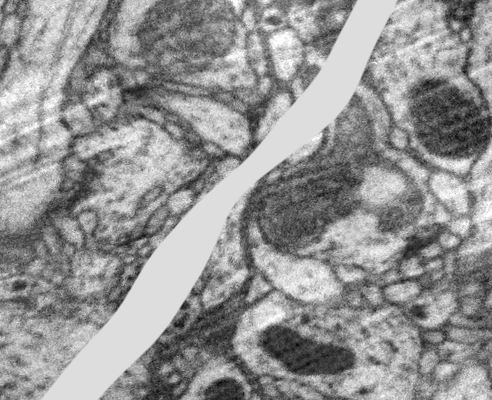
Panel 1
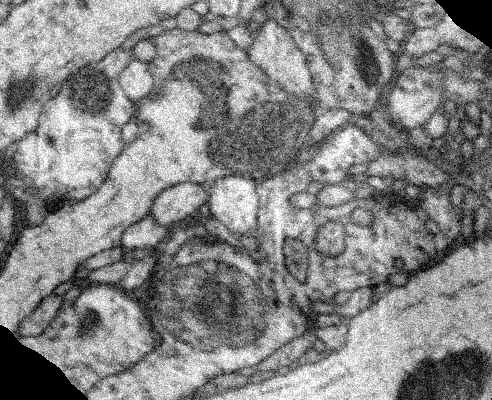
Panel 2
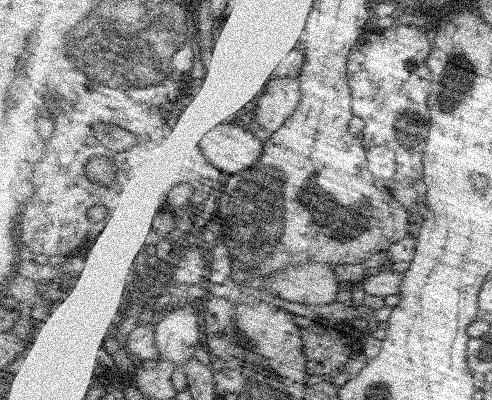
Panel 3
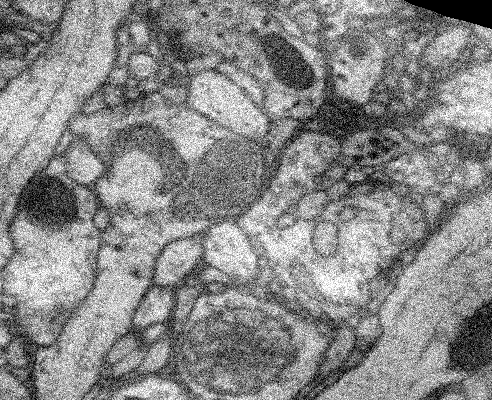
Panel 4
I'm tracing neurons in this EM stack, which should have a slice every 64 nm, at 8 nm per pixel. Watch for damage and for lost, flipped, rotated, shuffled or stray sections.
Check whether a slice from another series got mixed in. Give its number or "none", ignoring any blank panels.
none

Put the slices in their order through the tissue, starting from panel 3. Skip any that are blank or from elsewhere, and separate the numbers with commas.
3, 2, 4, 1

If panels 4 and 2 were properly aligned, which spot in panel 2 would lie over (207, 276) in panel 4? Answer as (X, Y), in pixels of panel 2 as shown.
(206, 225)

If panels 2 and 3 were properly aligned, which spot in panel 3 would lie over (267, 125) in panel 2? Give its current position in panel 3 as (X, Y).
(262, 225)

